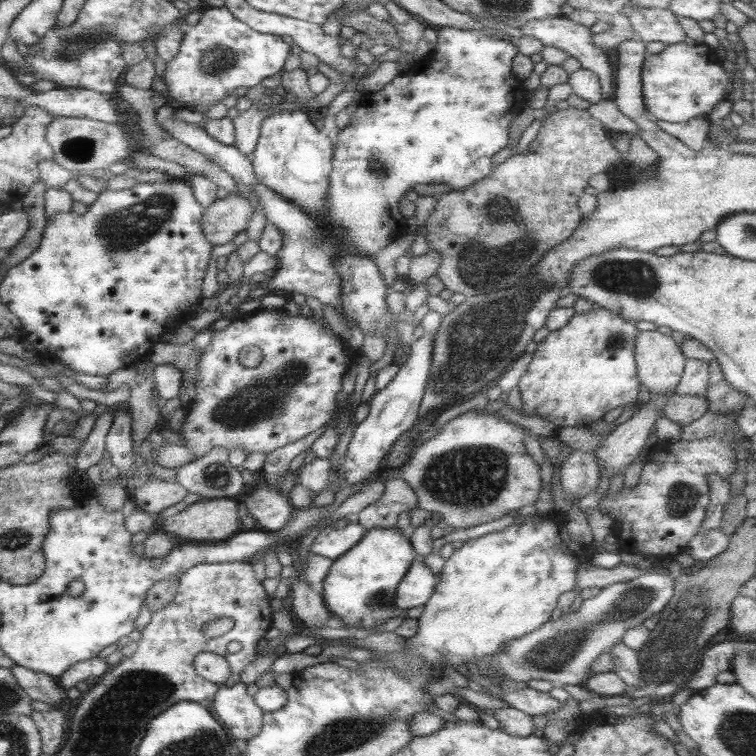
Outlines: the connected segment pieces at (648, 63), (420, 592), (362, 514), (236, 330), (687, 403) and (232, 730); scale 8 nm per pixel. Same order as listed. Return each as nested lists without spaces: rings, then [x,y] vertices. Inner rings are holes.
[[[682,41],[668,45],[657,55],[647,55],[641,70],[641,83],[646,110],[653,117],[671,123],[686,122],[692,117],[704,115],[708,118],[716,104],[725,100],[723,96],[728,84],[728,73],[724,71],[722,65],[710,61],[709,52],[711,52],[710,47],[704,43],[688,45]]]
[[[423,562],[411,564],[402,582],[398,584],[393,604],[399,610],[424,606],[433,595],[438,581],[434,573]]]
[[[404,479],[388,480],[384,486],[380,500],[357,512],[358,522],[366,530],[395,527],[401,512],[411,507],[417,508],[418,497]]]
[[[261,308],[256,312],[243,314],[239,318],[235,318],[232,322],[223,330],[214,330],[212,334],[212,340],[210,344],[204,348],[202,356],[200,356],[200,362],[198,362],[198,382],[195,386],[195,397],[192,399],[191,405],[188,407],[188,414],[186,414],[186,420],[182,424],[182,432],[179,432],[182,440],[184,440],[185,447],[195,456],[200,458],[205,454],[208,454],[215,448],[222,447],[229,453],[235,448],[241,448],[246,454],[252,454],[253,452],[263,452],[268,454],[273,450],[282,448],[287,444],[298,442],[300,438],[308,436],[310,433],[322,428],[326,423],[338,414],[340,410],[342,394],[342,381],[346,376],[348,370],[354,364],[351,361],[349,346],[346,341],[332,335],[328,327],[325,328],[323,324],[316,320],[316,317],[304,317],[300,313],[296,316],[290,316],[284,308]],[[244,346],[258,346],[262,351],[262,362],[256,365],[256,368],[244,368],[240,365],[239,354]]]
[[[700,395],[669,396],[663,415],[678,425],[688,425],[708,412],[707,399]]]
[[[247,684],[220,687],[213,698],[212,712],[227,730],[230,738],[250,740],[262,729],[265,713],[246,691]]]

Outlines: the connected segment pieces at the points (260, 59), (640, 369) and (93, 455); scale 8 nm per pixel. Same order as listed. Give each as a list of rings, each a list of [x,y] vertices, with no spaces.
[[[204,5],[201,18],[196,26],[188,25],[183,32],[183,39],[178,52],[166,61],[163,80],[168,86],[170,100],[165,104],[177,109],[196,112],[200,106],[214,106],[228,98],[238,88],[252,88],[278,72],[283,72],[284,62],[290,56],[290,44],[282,41],[282,37],[256,32],[241,21],[238,21],[225,7],[217,8]]]
[[[659,330],[639,331],[635,341],[638,381],[651,395],[675,392],[686,358],[671,336]]]
[[[109,409],[99,415],[94,428],[87,436],[84,445],[76,455],[76,468],[85,471],[94,466],[101,459],[105,451],[105,437],[109,432],[110,426],[114,421],[113,409]]]

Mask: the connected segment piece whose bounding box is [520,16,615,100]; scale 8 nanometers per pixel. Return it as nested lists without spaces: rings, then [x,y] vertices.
[[[556,16],[554,18],[544,18],[544,20],[532,20],[532,22],[522,25],[520,32],[540,40],[544,46],[559,48],[567,52],[572,58],[576,58],[582,68],[591,70],[599,78],[603,100],[613,100],[615,78],[614,73],[612,73],[612,64],[608,54],[606,54],[606,49],[600,48],[592,42],[590,28],[575,24],[574,21],[569,20],[566,16]]]

